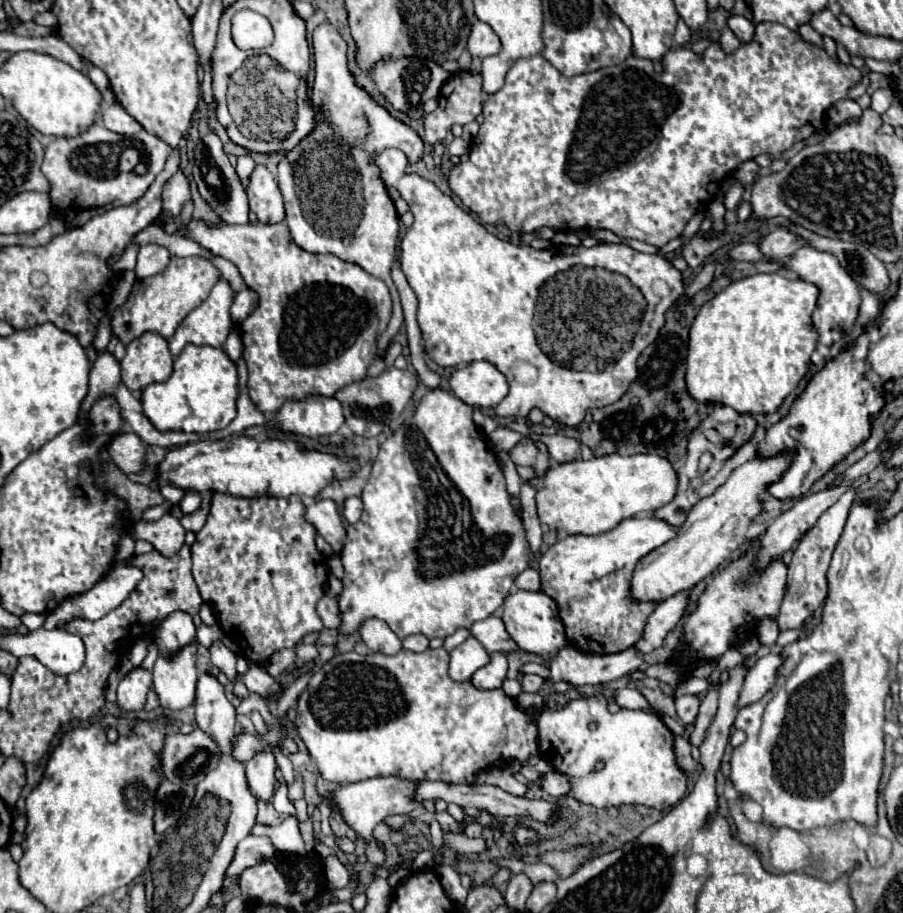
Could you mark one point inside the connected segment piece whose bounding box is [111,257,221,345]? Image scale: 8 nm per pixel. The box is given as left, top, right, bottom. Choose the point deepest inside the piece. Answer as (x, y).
(159, 303)

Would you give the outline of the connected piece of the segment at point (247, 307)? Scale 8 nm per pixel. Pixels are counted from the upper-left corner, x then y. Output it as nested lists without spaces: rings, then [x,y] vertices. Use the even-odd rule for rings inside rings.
[[[243,287],[239,291],[239,295],[235,297],[235,301],[233,301],[233,307],[231,307],[233,323],[239,325],[255,307],[257,307],[257,293],[249,287]]]

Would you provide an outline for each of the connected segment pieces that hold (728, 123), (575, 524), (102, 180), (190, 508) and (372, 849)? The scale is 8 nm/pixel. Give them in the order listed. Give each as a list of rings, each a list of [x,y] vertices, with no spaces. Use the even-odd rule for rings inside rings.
[[[759,23],[755,27],[755,39],[751,43],[743,43],[733,55],[723,53],[719,43],[713,43],[705,49],[703,57],[695,55],[689,47],[671,49],[663,59],[663,69],[655,71],[653,61],[639,59],[639,57],[627,57],[625,61],[597,69],[593,73],[583,73],[575,77],[561,75],[549,61],[545,61],[541,55],[517,59],[511,69],[505,75],[505,85],[491,95],[485,95],[483,101],[483,115],[485,115],[485,127],[481,123],[477,137],[473,139],[469,161],[459,161],[451,167],[449,173],[449,187],[451,191],[461,199],[461,203],[477,213],[481,223],[487,225],[507,225],[509,231],[517,233],[533,233],[539,227],[551,227],[557,231],[589,231],[589,229],[609,229],[621,237],[631,237],[637,241],[645,241],[655,247],[663,247],[671,239],[677,239],[687,221],[693,213],[705,211],[709,201],[719,189],[719,181],[727,177],[727,173],[733,173],[735,167],[739,167],[743,161],[755,159],[759,153],[767,153],[771,159],[779,157],[785,149],[789,149],[793,143],[807,139],[815,131],[821,131],[825,127],[827,109],[837,101],[843,99],[853,83],[861,81],[861,71],[853,65],[843,65],[833,61],[823,49],[807,43],[801,39],[795,31],[779,25],[779,23]]]
[[[619,453],[595,457],[589,461],[571,461],[551,467],[539,479],[529,481],[537,489],[537,511],[539,521],[549,529],[555,529],[561,535],[603,535],[615,529],[623,519],[629,519],[639,513],[651,513],[659,507],[673,501],[677,491],[677,471],[667,457],[659,455],[629,455],[623,457]]]
[[[91,125],[89,131],[81,133],[79,137],[59,137],[51,141],[45,147],[45,161],[43,161],[41,171],[51,183],[53,208],[62,213],[68,225],[75,227],[85,224],[100,211],[109,211],[109,209],[131,205],[133,201],[137,201],[149,189],[155,177],[163,171],[169,153],[171,153],[171,147],[147,131],[139,131],[131,137],[125,137],[125,135],[105,129],[103,125]]]
[[[185,493],[185,497],[179,503],[183,513],[193,513],[195,509],[199,509],[199,505],[201,505],[201,495],[199,493]]]
[[[372,840],[369,843],[365,842],[365,854],[368,858],[368,861],[376,866],[383,866],[385,863],[385,854],[378,847],[375,840]]]

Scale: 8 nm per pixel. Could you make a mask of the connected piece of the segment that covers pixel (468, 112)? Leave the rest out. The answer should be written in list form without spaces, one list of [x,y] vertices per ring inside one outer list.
[[[473,71],[455,73],[439,95],[439,105],[424,118],[424,141],[435,145],[443,141],[453,123],[465,125],[481,113],[481,75]]]

